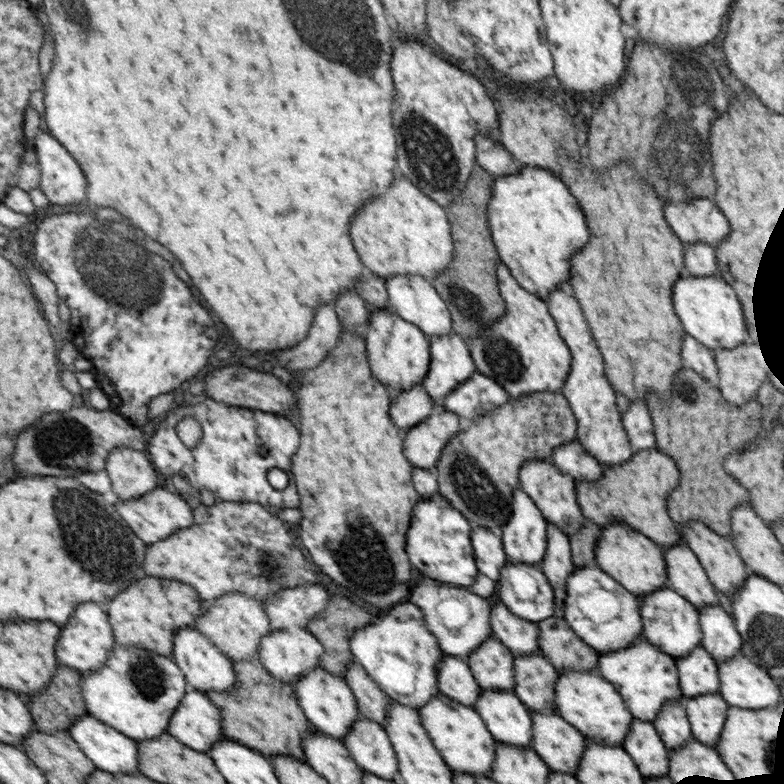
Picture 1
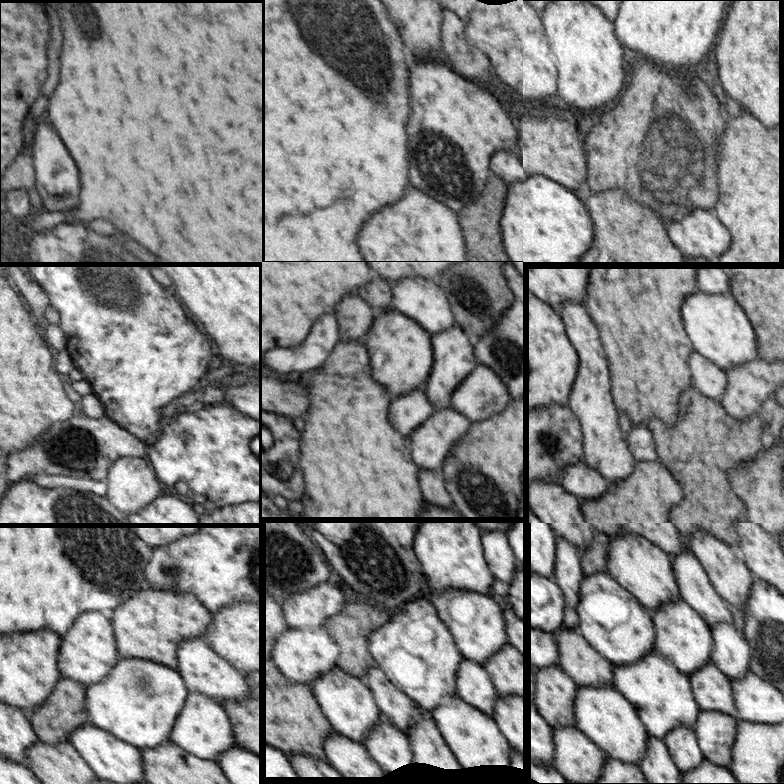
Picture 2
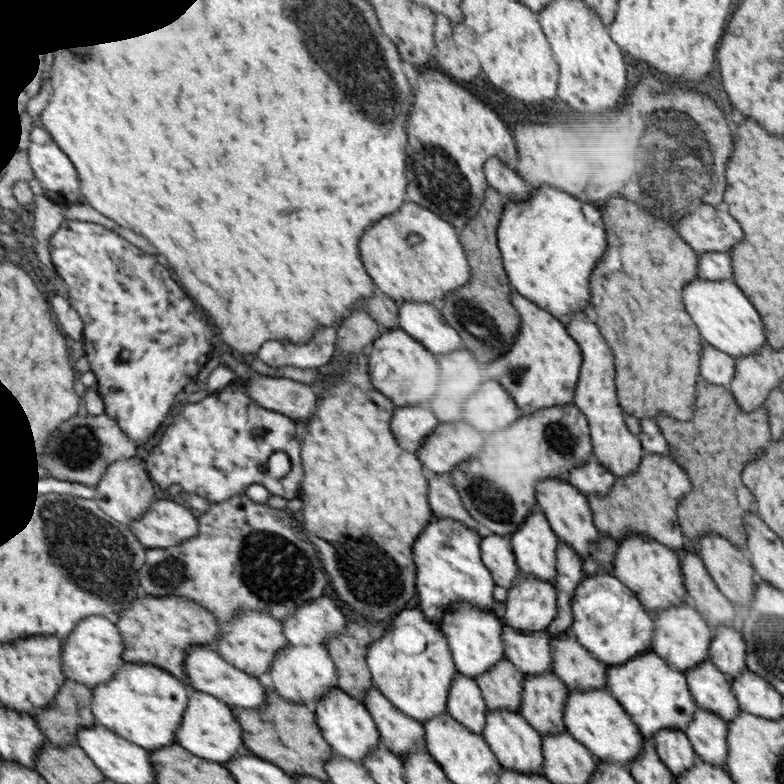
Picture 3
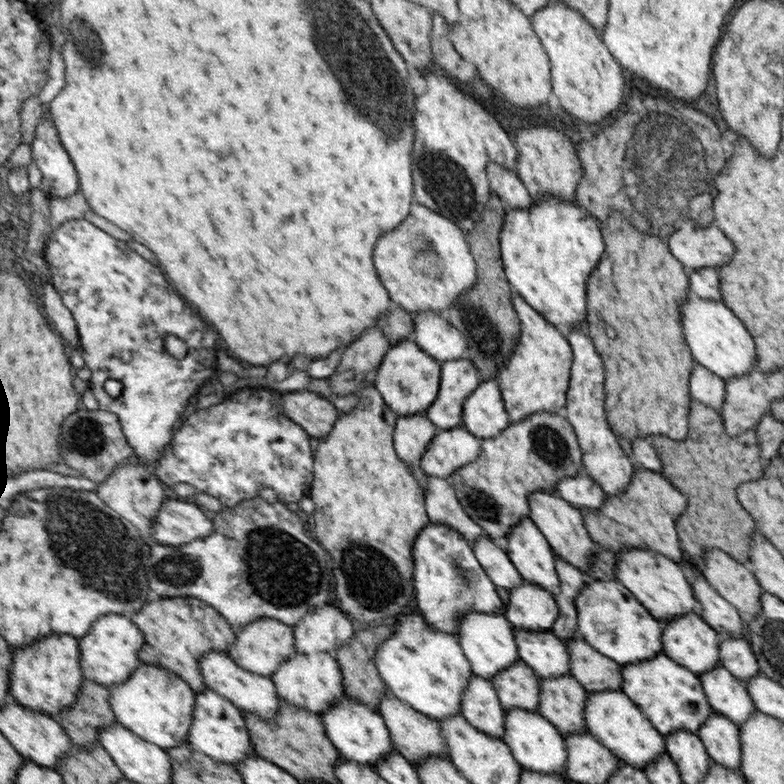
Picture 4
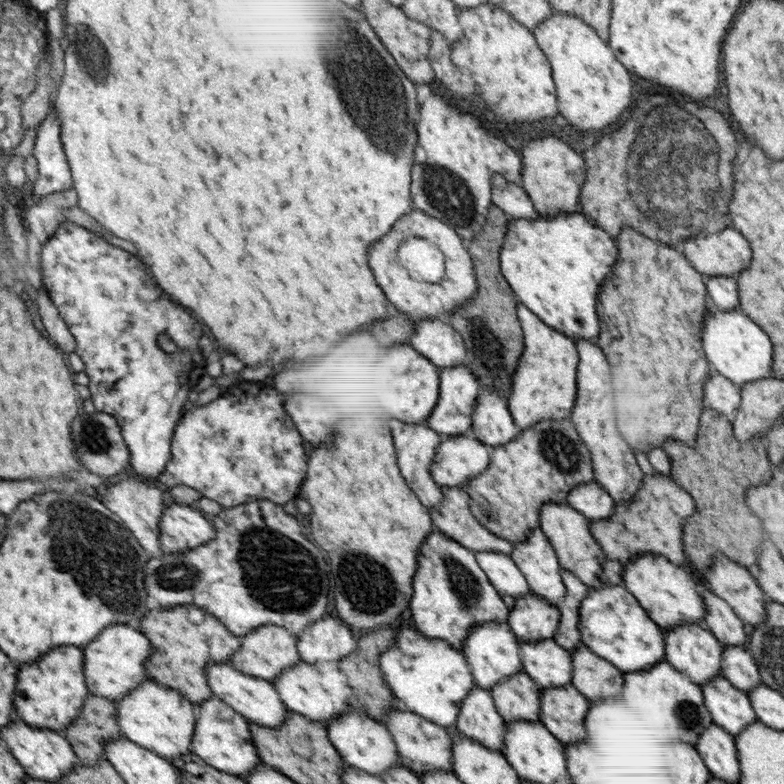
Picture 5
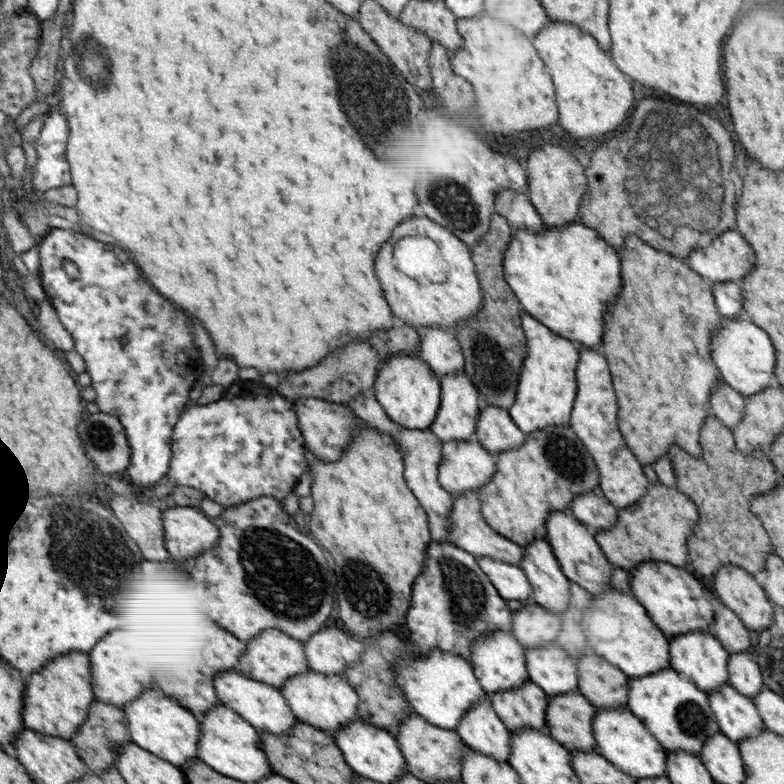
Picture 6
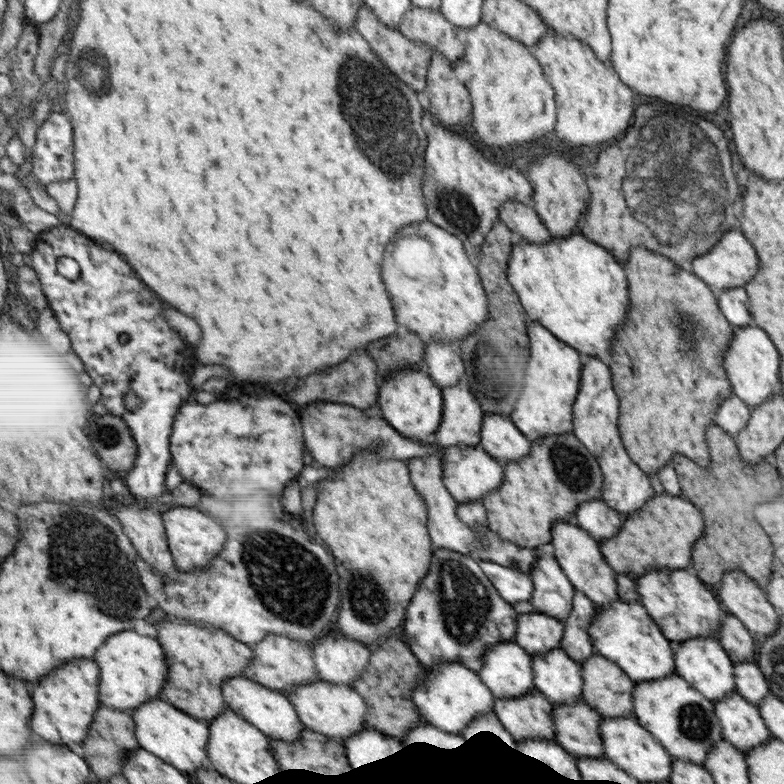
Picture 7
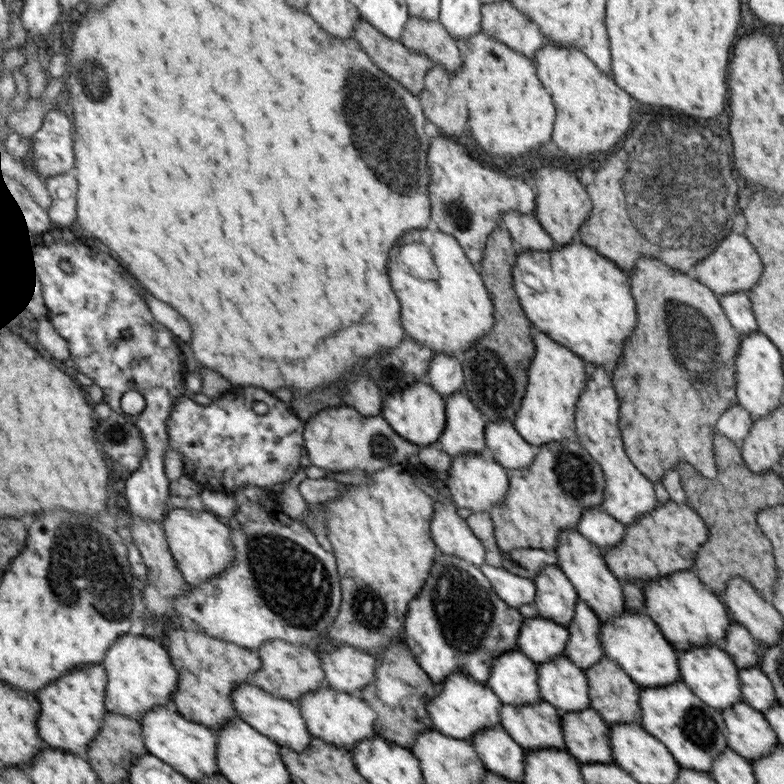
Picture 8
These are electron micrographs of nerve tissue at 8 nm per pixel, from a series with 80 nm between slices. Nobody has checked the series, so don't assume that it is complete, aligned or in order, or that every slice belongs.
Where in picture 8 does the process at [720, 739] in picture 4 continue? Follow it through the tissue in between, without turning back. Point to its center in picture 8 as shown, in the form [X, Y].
[734, 775]

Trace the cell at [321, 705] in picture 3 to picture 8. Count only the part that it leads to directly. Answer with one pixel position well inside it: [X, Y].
[394, 771]

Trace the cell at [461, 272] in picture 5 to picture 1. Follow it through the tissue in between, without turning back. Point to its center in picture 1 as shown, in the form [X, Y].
[407, 234]

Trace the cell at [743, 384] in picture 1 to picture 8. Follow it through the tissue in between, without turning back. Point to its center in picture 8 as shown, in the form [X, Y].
[763, 447]

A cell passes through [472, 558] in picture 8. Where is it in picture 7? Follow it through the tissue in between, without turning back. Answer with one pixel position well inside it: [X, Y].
[427, 474]

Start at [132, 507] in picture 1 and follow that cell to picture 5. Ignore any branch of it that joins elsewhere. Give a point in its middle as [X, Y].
[182, 529]

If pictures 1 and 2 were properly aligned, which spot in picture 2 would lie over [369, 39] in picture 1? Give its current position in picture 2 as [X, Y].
[376, 44]

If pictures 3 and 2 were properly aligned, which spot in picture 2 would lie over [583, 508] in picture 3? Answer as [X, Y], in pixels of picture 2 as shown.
[580, 522]

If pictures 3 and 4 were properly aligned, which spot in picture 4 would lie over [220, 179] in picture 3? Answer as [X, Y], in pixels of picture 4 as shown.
[226, 180]

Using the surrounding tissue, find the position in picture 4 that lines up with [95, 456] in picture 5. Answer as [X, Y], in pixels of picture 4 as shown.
[93, 454]

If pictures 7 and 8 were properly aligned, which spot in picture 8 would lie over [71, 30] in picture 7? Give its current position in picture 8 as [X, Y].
[71, 30]

